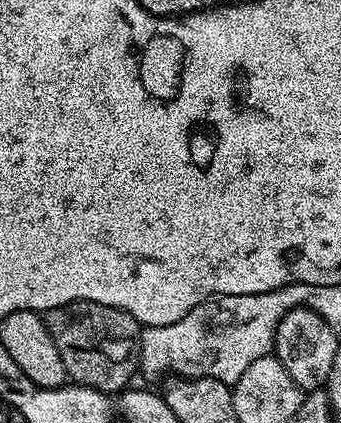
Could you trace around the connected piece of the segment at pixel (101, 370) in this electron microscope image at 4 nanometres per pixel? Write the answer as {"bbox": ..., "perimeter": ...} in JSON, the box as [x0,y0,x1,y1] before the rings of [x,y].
{"bbox":[43,302,142,396],"perimeter":[[[72,302],[44,311],[43,317],[47,332],[51,332],[55,340],[55,348],[59,348],[65,373],[76,385],[90,386],[113,396],[124,391],[132,383],[129,381],[132,380],[133,373],[135,375],[138,373],[141,360],[142,327],[125,310],[94,302]]]}

